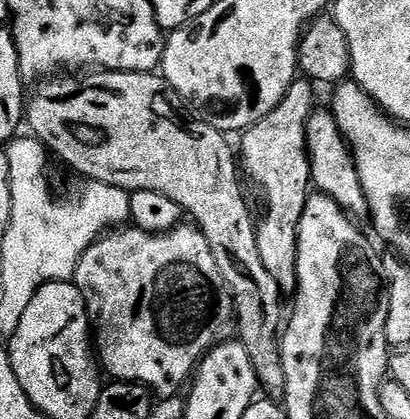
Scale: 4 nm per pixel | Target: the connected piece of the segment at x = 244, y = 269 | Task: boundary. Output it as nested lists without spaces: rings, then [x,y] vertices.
[[[96,69],[85,75],[88,76],[84,80],[48,77],[37,82],[33,91],[31,88],[26,99],[26,123],[29,128],[32,126],[31,134],[39,139],[55,158],[57,155],[66,166],[73,167],[80,175],[85,175],[85,180],[114,185],[129,193],[162,193],[162,197],[170,197],[170,201],[174,201],[185,216],[192,215],[191,222],[199,227],[206,237],[210,253],[214,253],[214,261],[218,261],[218,273],[222,273],[232,294],[234,327],[240,330],[239,342],[243,343],[246,353],[250,353],[250,361],[256,370],[257,384],[269,400],[283,400],[286,373],[282,369],[278,338],[282,292],[278,281],[274,281],[266,265],[262,265],[256,236],[257,220],[254,215],[252,219],[252,211],[244,200],[245,188],[238,170],[238,155],[233,144],[232,147],[228,144],[229,136],[216,127],[211,127],[203,118],[195,114],[188,115],[189,104],[184,102],[184,98],[177,91],[164,88],[163,74]]]

